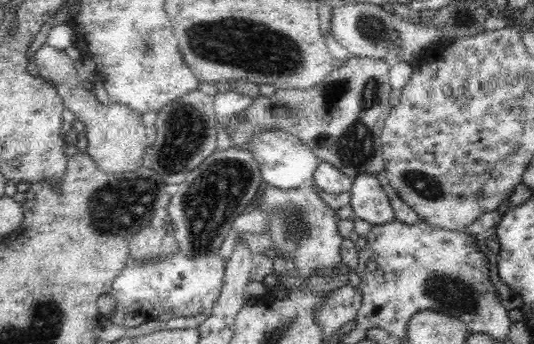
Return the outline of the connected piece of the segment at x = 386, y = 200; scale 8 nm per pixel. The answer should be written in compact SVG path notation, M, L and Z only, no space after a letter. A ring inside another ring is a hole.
M361 173L352 181L351 201L354 219L363 219L371 224L386 224L395 221L391 199L371 173Z

